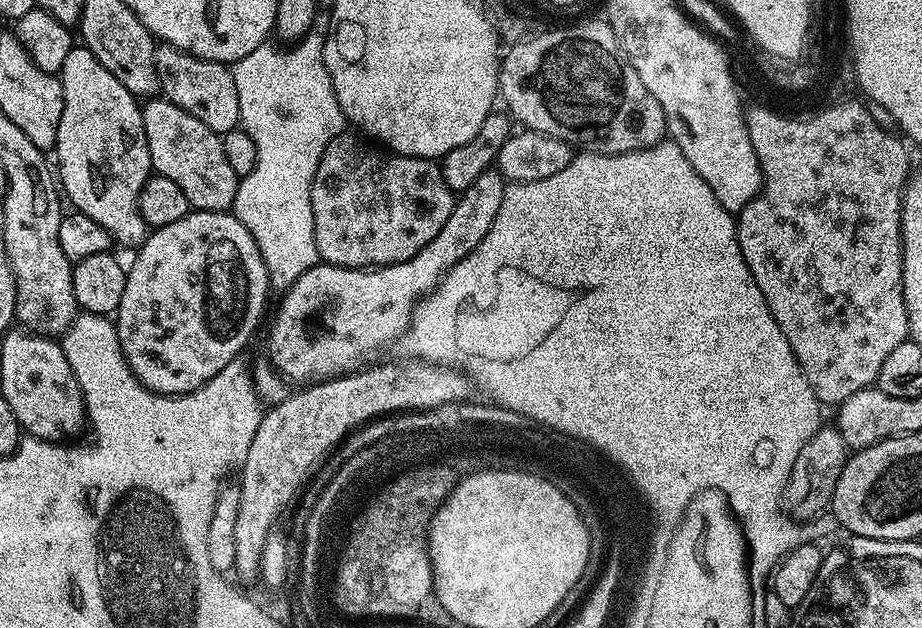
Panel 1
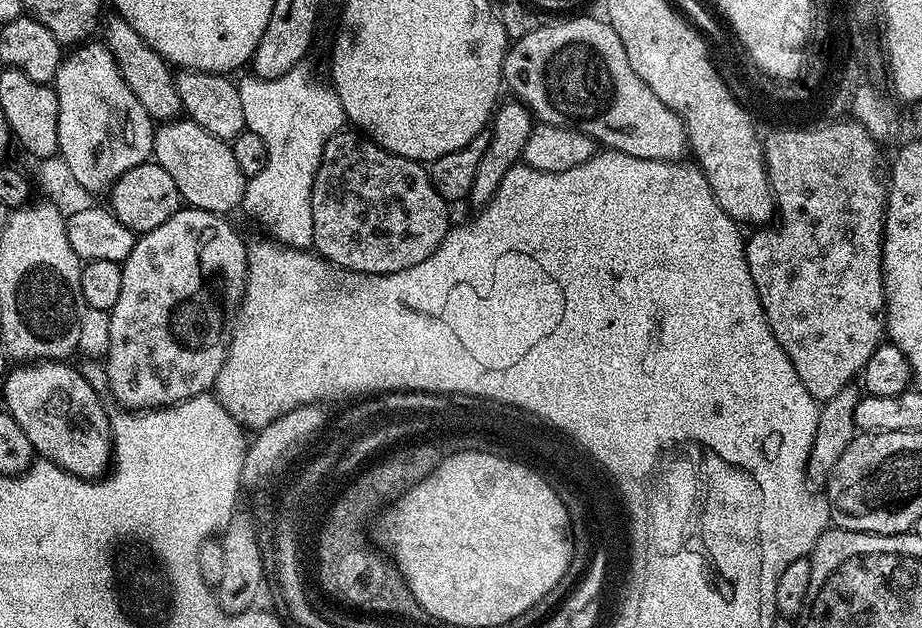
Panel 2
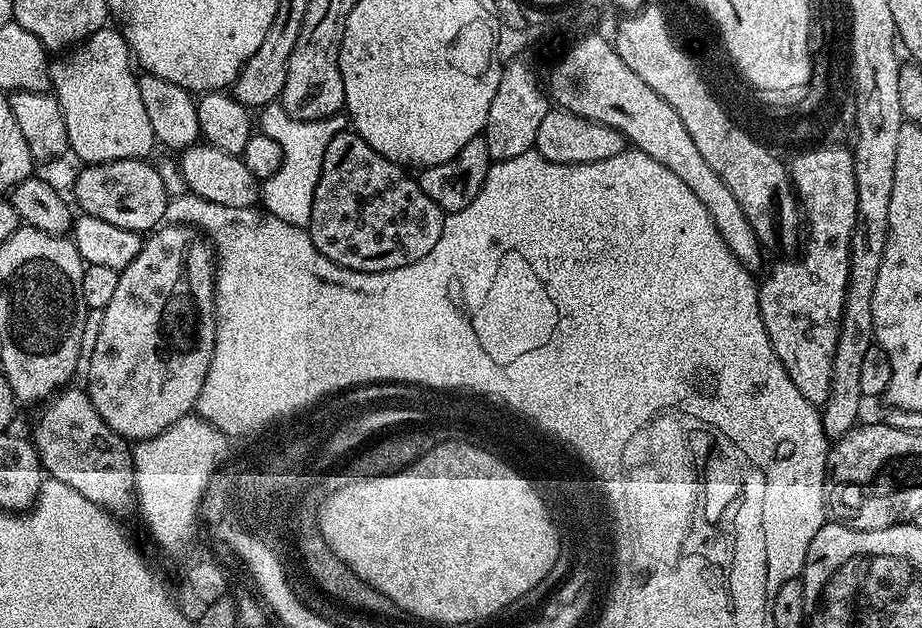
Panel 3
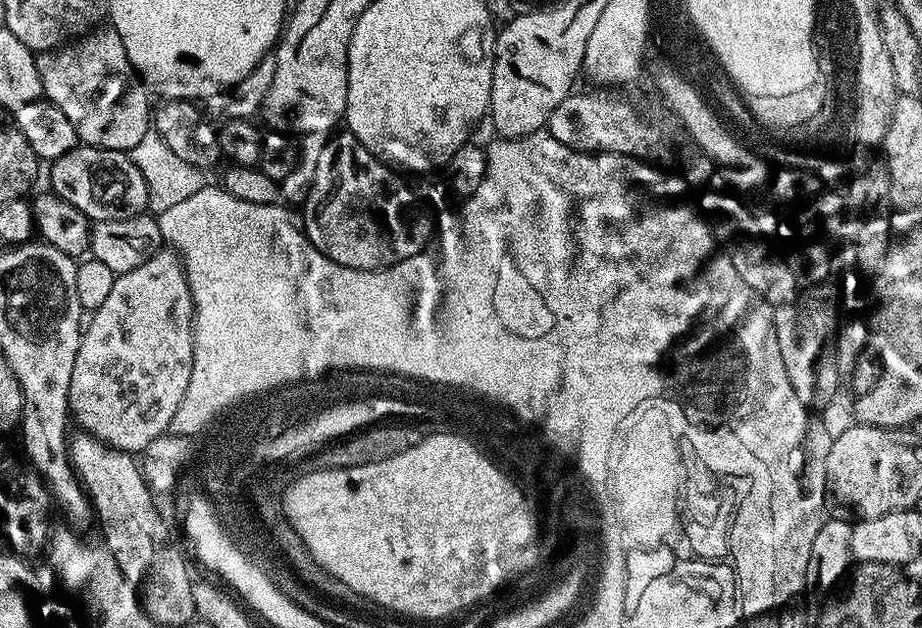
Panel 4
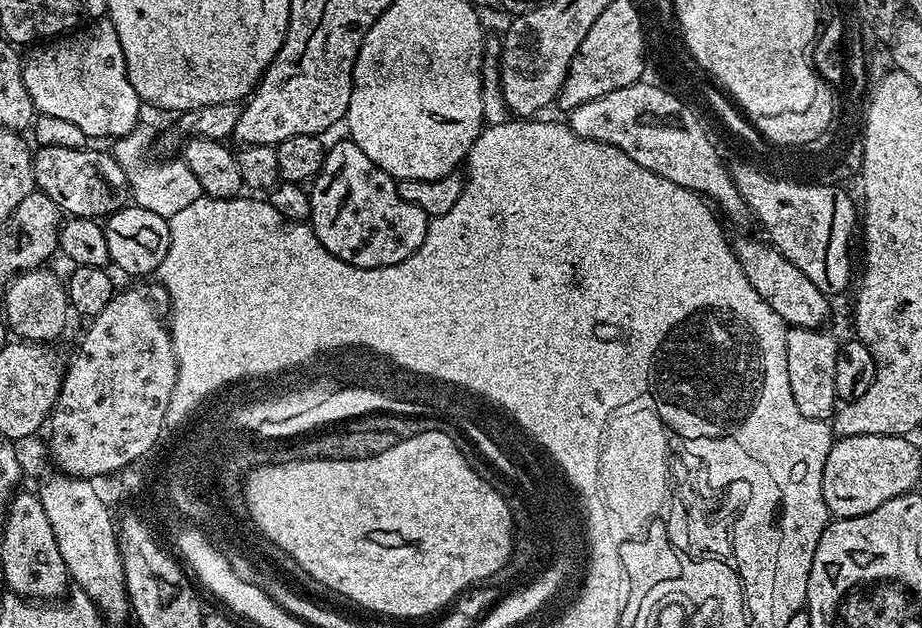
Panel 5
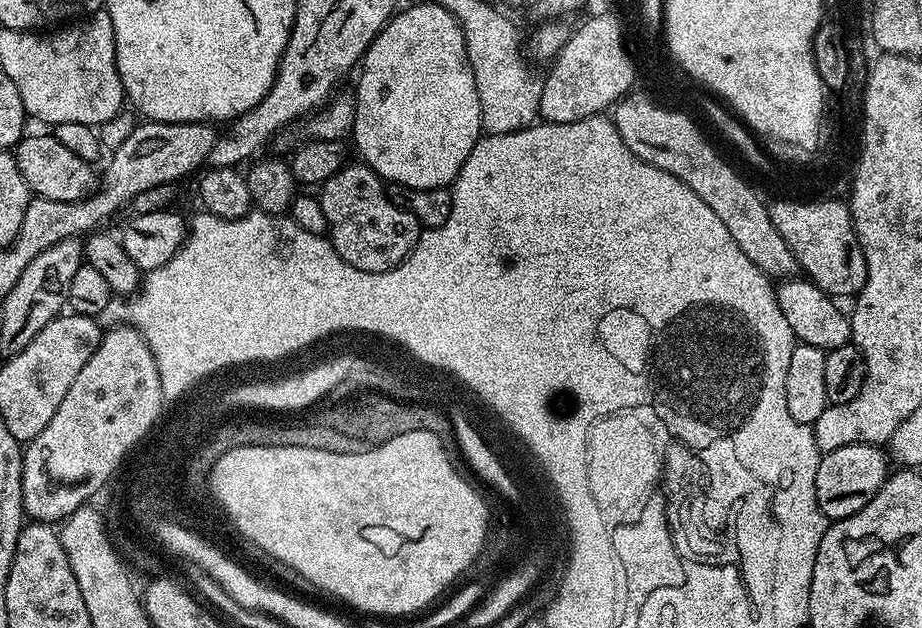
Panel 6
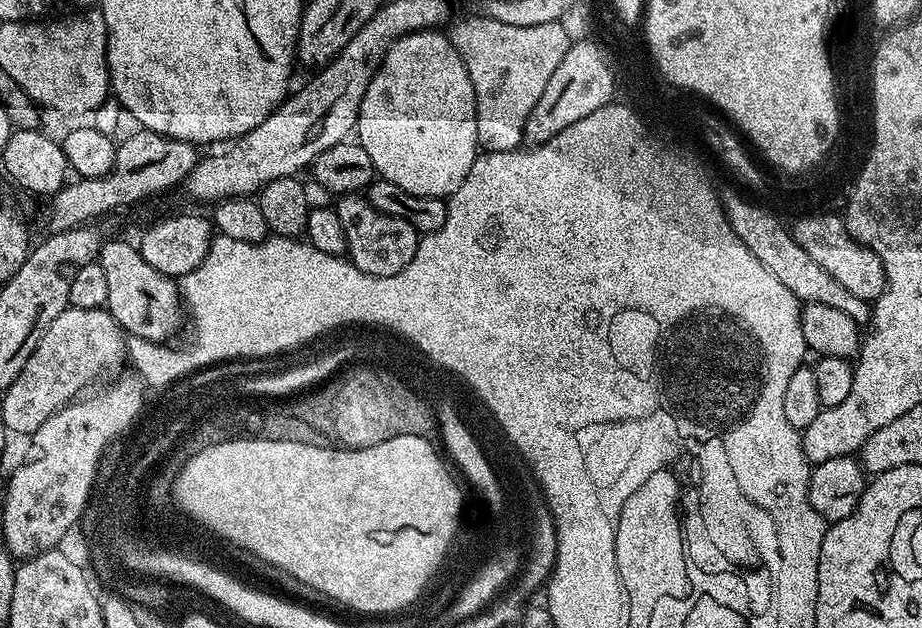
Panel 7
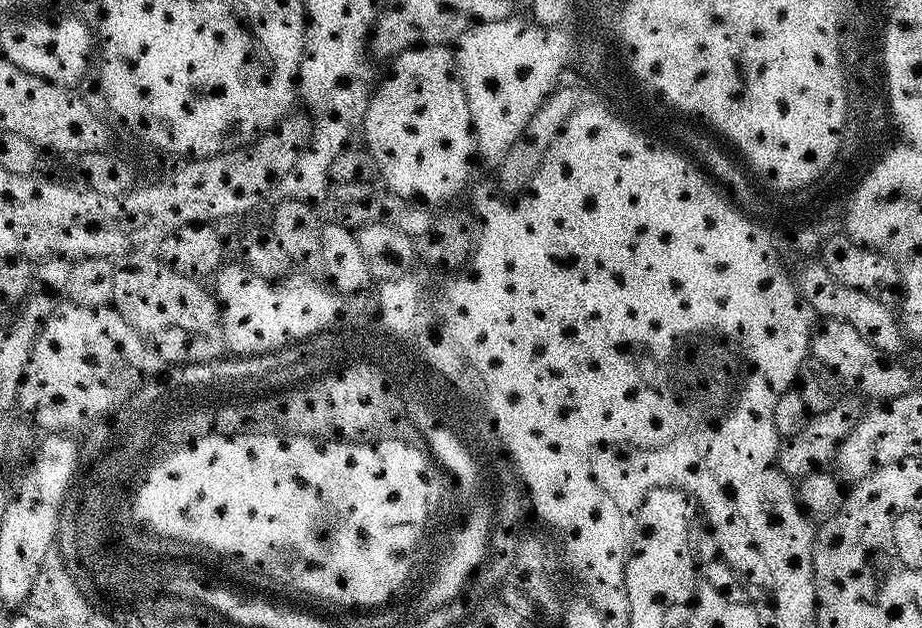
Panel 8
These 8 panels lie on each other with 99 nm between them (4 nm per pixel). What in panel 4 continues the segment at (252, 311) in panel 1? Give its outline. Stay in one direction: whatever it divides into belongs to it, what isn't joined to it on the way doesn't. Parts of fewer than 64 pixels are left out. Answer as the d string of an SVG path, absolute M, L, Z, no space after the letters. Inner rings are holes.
M161 250L142 262L142 266L119 273L106 302L91 313L80 337L74 375L70 378L68 410L71 419L77 429L89 432L94 439L112 448L143 453L150 442L171 429L174 414L178 414L178 406L182 406L182 398L186 398L193 366L192 295L184 263L175 252Z

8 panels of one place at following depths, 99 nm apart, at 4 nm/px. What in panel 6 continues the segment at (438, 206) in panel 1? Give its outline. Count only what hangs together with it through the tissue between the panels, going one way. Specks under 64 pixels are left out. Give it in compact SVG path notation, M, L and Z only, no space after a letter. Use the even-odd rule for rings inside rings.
M363 162L345 164L338 174L319 185L318 199L322 214L326 214L326 235L332 242L332 249L358 270L385 272L397 268L418 242L421 224L412 212L390 202L385 181Z

